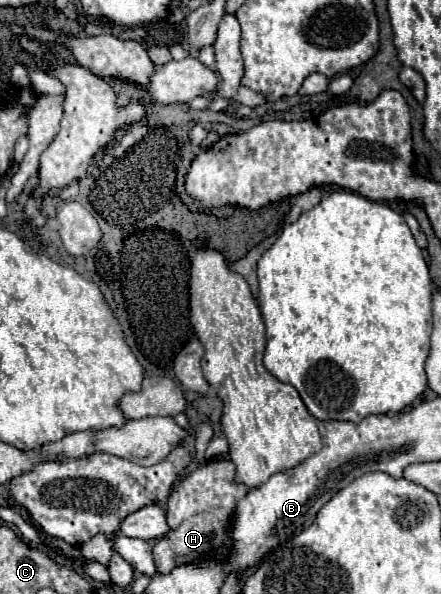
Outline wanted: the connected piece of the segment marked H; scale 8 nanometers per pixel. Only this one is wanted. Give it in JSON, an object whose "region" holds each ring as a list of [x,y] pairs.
{"region":[[[210,460],[198,466],[188,478],[172,488],[168,496],[166,520],[170,532],[156,540],[152,554],[158,574],[170,574],[174,568],[184,564],[198,564],[206,558],[218,562],[228,560],[230,548],[234,546],[230,538],[232,514],[242,496],[250,492],[250,486],[236,482],[236,466],[232,460]]]}

